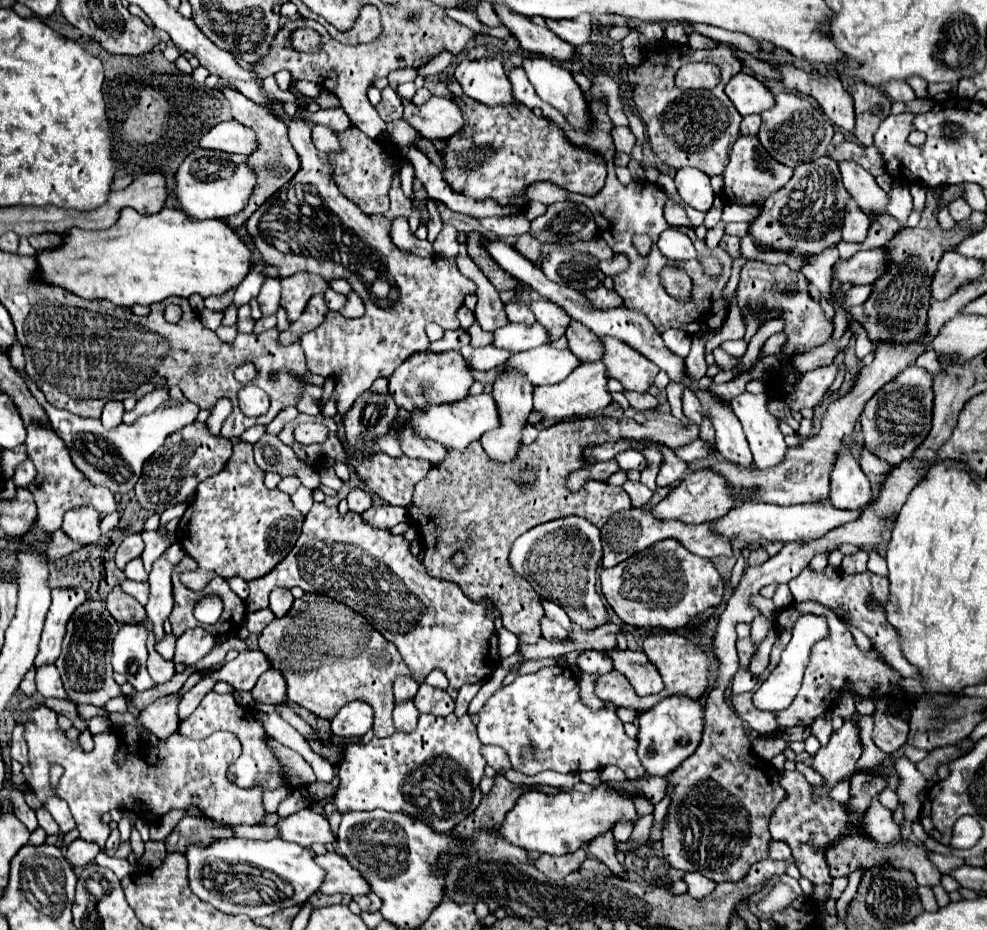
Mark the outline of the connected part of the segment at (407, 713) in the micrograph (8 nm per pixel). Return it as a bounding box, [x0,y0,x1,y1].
[394,700,420,732]

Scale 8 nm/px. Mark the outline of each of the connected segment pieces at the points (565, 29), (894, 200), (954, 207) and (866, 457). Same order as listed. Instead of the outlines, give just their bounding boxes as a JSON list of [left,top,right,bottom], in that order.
[[546,16,590,46],[888,182,912,230],[948,198,970,220],[860,446,894,504]]

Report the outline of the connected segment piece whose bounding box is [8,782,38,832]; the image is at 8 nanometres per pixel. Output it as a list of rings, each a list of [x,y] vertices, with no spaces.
[[[8,782],[8,790],[10,790],[10,796],[12,796],[12,804],[14,804],[14,814],[16,814],[16,818],[18,818],[20,822],[24,822],[30,832],[34,832],[34,830],[38,828],[38,820],[36,820],[34,810],[30,810],[30,808],[26,806],[22,792],[16,790],[12,782]]]

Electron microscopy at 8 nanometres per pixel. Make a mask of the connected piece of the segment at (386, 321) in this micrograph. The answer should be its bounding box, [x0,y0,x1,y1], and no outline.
[246,116,476,416]

